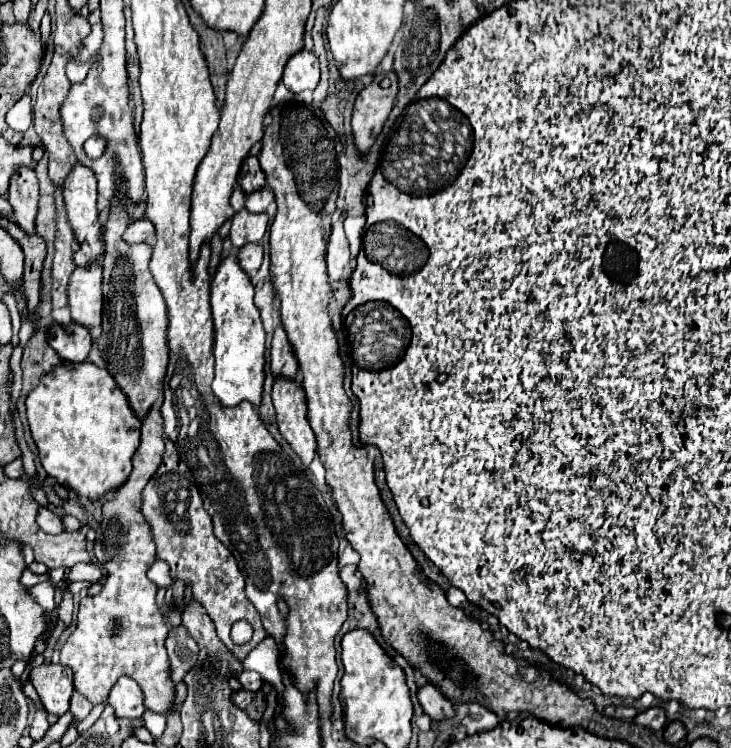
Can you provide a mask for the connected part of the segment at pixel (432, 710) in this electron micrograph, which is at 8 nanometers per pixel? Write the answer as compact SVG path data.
M426 684L424 688L420 688L418 692L418 700L422 704L424 714L428 714L434 722L440 720L448 720L454 716L454 706L448 698L442 696L442 692L438 688L434 688L432 684Z

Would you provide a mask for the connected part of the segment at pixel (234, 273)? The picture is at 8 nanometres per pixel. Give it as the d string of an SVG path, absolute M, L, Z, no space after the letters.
M228 254L216 268L210 284L210 308L214 322L214 382L212 392L224 406L236 406L242 400L260 406L264 382L264 328L260 312L254 306L254 286L240 268L236 254Z

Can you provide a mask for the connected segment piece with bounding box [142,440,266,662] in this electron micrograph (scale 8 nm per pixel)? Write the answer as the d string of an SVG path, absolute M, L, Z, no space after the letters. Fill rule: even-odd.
M166 440L166 450L160 468L156 470L156 474L142 492L142 514L146 522L152 526L156 542L156 558L164 560L170 566L170 576L174 580L192 584L194 600L202 604L202 608L214 622L218 638L236 656L236 660L244 662L250 650L254 650L266 638L266 630L262 628L260 614L256 612L254 604L248 602L244 594L244 576L232 552L214 536L212 520L204 510L204 502L192 480L192 474L186 468L186 464L180 462L178 452L170 440ZM242 618L246 618L254 626L254 636L248 644L236 646L230 640L230 628L236 620Z

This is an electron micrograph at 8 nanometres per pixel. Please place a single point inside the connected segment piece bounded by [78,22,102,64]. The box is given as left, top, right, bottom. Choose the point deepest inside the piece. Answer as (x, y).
(92, 44)

